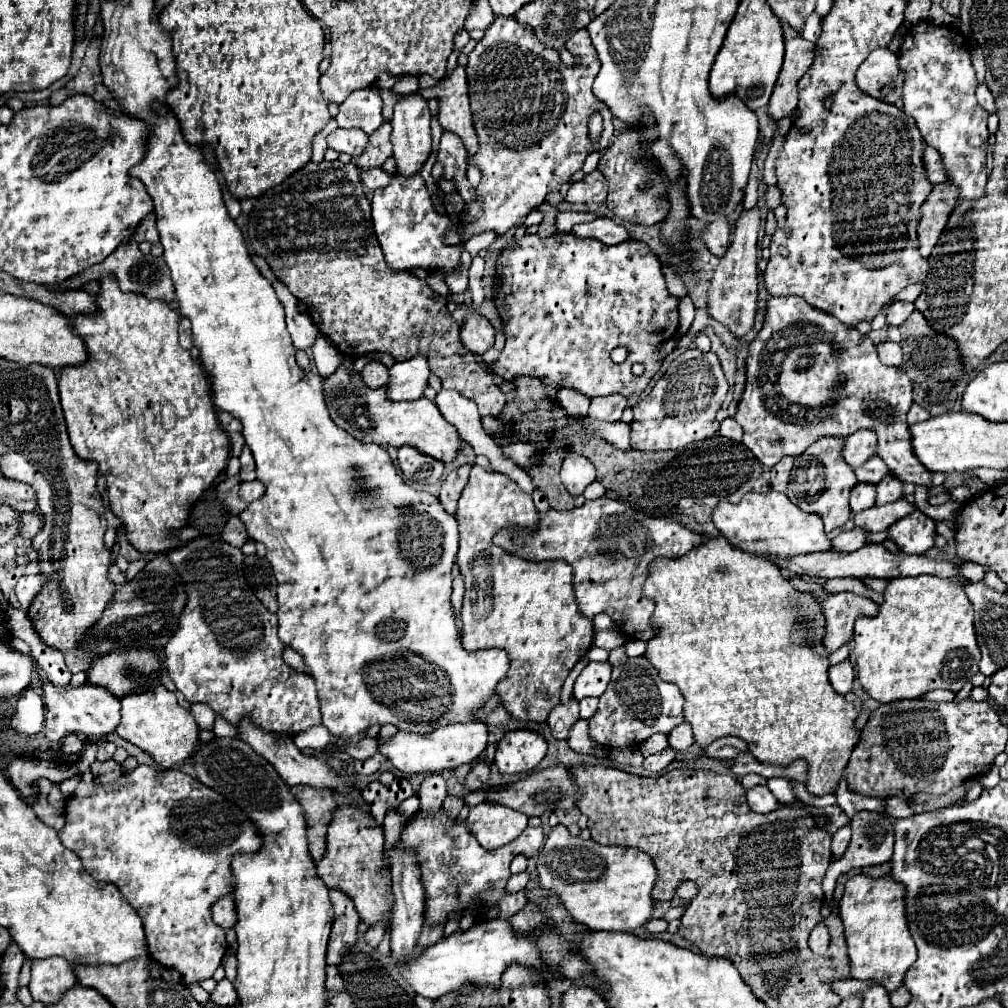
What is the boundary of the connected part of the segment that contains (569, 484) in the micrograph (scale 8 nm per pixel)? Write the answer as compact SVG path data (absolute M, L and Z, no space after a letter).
M567 451L561 465L561 481L567 487L567 491L577 497L585 491L589 483L595 481L595 467L587 457Z

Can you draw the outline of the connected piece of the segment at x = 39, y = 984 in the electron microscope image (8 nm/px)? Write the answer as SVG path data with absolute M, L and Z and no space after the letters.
M47 957L47 959L31 959L31 983L29 991L33 999L49 1005L73 987L75 983L73 967L61 957Z

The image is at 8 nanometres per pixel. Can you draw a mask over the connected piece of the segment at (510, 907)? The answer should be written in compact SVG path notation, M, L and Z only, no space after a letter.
M439 807L439 811L435 815L431 813L423 813L423 811L417 811L409 821L407 825L403 827L401 831L401 839L395 843L395 851L413 851L415 853L415 859L417 859L417 867L421 871L421 885L423 885L423 891L425 891L425 911L423 911L423 919L425 919L425 925L429 927L435 927L439 923L447 923L451 919L457 919L465 913L471 913L473 915L473 921L475 923L481 923L487 913L491 909L497 909L497 915L499 917L513 917L517 911L521 911L525 905L527 905L527 889L521 889L517 893L509 893L505 887L507 887L507 881L511 877L511 871L509 871L509 863L511 863L511 857L517 855L517 853L523 853L527 857L533 857L543 845L543 829L541 827L527 827L513 843L497 849L497 851L487 851L483 849L477 839L473 837L473 833L469 831L469 825L467 825L467 819L465 821L457 821L455 817L451 817L443 807Z

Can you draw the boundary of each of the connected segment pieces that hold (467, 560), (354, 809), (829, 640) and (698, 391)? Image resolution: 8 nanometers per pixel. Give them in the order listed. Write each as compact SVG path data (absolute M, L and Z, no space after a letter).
M479 465L471 467L469 481L457 503L457 523L461 533L457 565L465 577L465 597L461 607L463 647L467 651L503 647L509 653L511 665L505 679L497 685L497 695L515 719L545 721L549 711L559 703L565 677L593 645L593 623L577 609L571 587L571 567L565 561L529 561L493 543L493 537L507 525L519 531L535 531L539 525L539 511L535 509L531 495L523 493L519 485L503 473L485 471Z
M339 805L327 827L327 843L321 861L317 861L317 875L331 889L341 889L347 893L363 923L373 925L377 919L389 919L391 901L391 877L389 871L381 867L381 847L383 847L383 827L379 827L373 815L363 805Z
M853 593L831 595L829 599L821 601L821 607L827 619L827 633L823 643L829 653L833 653L851 639L853 623L857 617L877 615L877 603Z
M687 349L677 359L671 361L665 375L655 383L651 393L633 405L633 423L631 423L631 447L639 451L667 451L667 449L683 449L689 443L703 441L715 435L719 423L715 423L715 415L721 409L729 391L729 383L721 371L721 363L713 351L703 353L701 349Z

